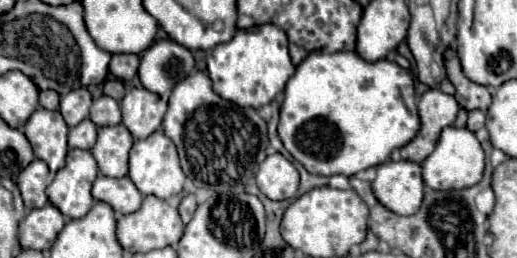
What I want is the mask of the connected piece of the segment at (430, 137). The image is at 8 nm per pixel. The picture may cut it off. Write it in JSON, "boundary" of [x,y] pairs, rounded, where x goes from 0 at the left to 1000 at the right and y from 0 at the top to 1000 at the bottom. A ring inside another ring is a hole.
{"boundary":[[[847,341],[816,364],[812,395],[809,395],[816,496],[805,519],[805,535],[774,581],[774,605],[781,620],[801,620],[812,636],[839,581],[855,496],[878,481],[886,426],[890,426],[890,411],[886,411],[882,380],[870,364],[859,364]]]}

